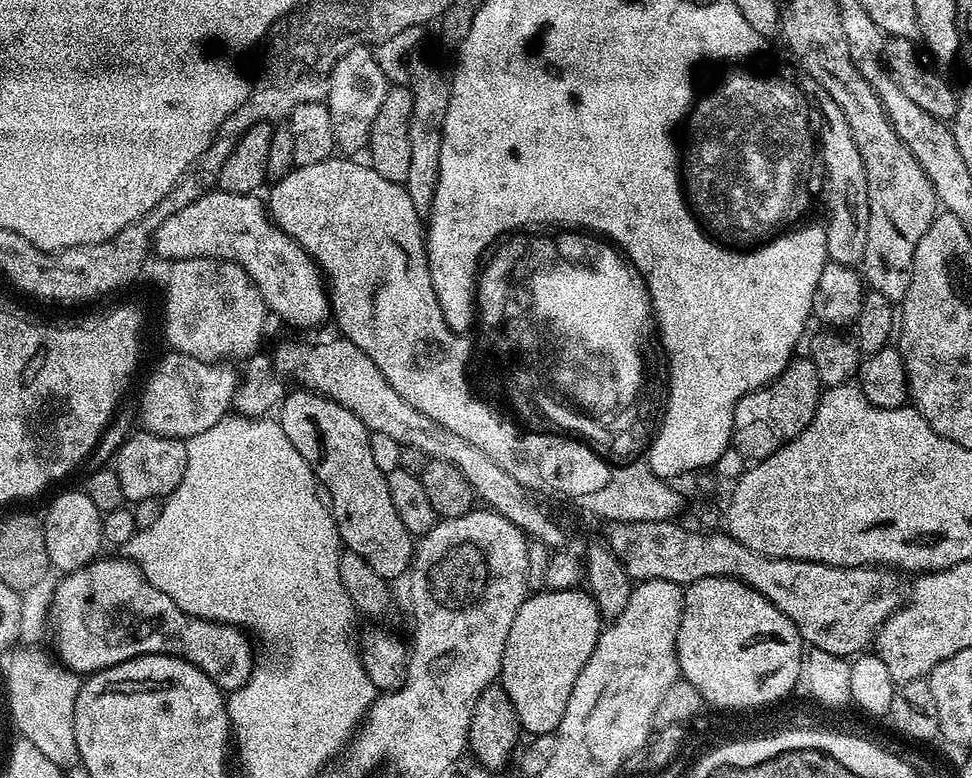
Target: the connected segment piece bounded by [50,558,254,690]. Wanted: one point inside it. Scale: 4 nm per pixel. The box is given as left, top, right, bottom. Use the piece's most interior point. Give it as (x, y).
(106, 613)

